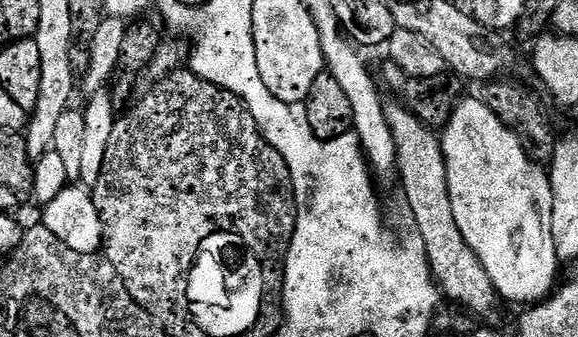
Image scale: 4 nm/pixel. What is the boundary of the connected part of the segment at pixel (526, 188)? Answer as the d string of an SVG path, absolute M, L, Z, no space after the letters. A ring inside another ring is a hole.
M479 98L466 99L457 102L440 140L454 221L458 221L462 237L466 237L466 245L474 249L486 273L490 273L501 300L539 305L557 286L558 260L550 229L554 209L552 180L485 103Z

